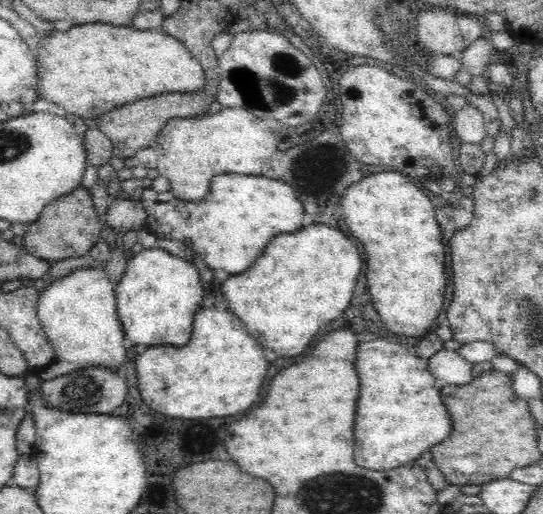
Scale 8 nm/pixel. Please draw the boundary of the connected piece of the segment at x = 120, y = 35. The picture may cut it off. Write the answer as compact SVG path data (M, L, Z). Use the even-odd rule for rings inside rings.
M105 23L71 26L72 29L40 37L34 49L38 69L38 97L61 105L75 117L97 118L102 114L160 93L196 93L205 89L205 73L201 63L178 39L160 30L130 29Z

